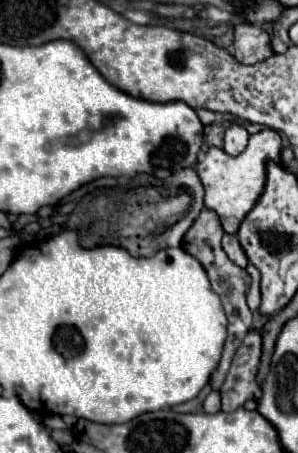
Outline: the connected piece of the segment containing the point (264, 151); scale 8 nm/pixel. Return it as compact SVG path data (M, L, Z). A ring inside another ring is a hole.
M262 129L256 135L250 135L250 143L244 153L232 157L218 147L210 147L204 159L196 163L196 173L204 185L204 205L218 213L226 233L236 233L246 213L250 213L250 209L260 199L266 181L266 163L280 161L280 149L280 135L274 129Z

